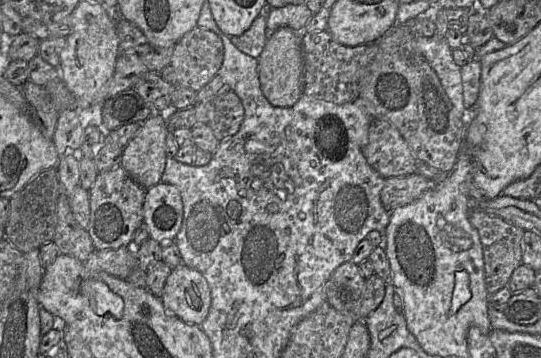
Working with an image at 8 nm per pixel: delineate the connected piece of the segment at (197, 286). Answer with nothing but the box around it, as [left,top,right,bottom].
[160,263,211,327]

